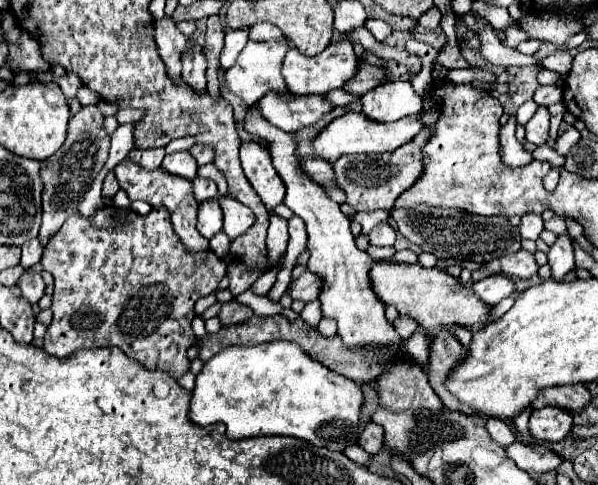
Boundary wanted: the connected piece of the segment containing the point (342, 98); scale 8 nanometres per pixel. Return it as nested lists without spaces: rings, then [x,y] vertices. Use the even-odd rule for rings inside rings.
[[[335,90],[335,92],[329,92],[329,96],[323,96],[323,100],[329,100],[335,106],[345,106],[345,104],[349,104],[349,102],[353,102],[357,98],[359,96],[351,96],[351,94],[343,92],[343,90]]]

